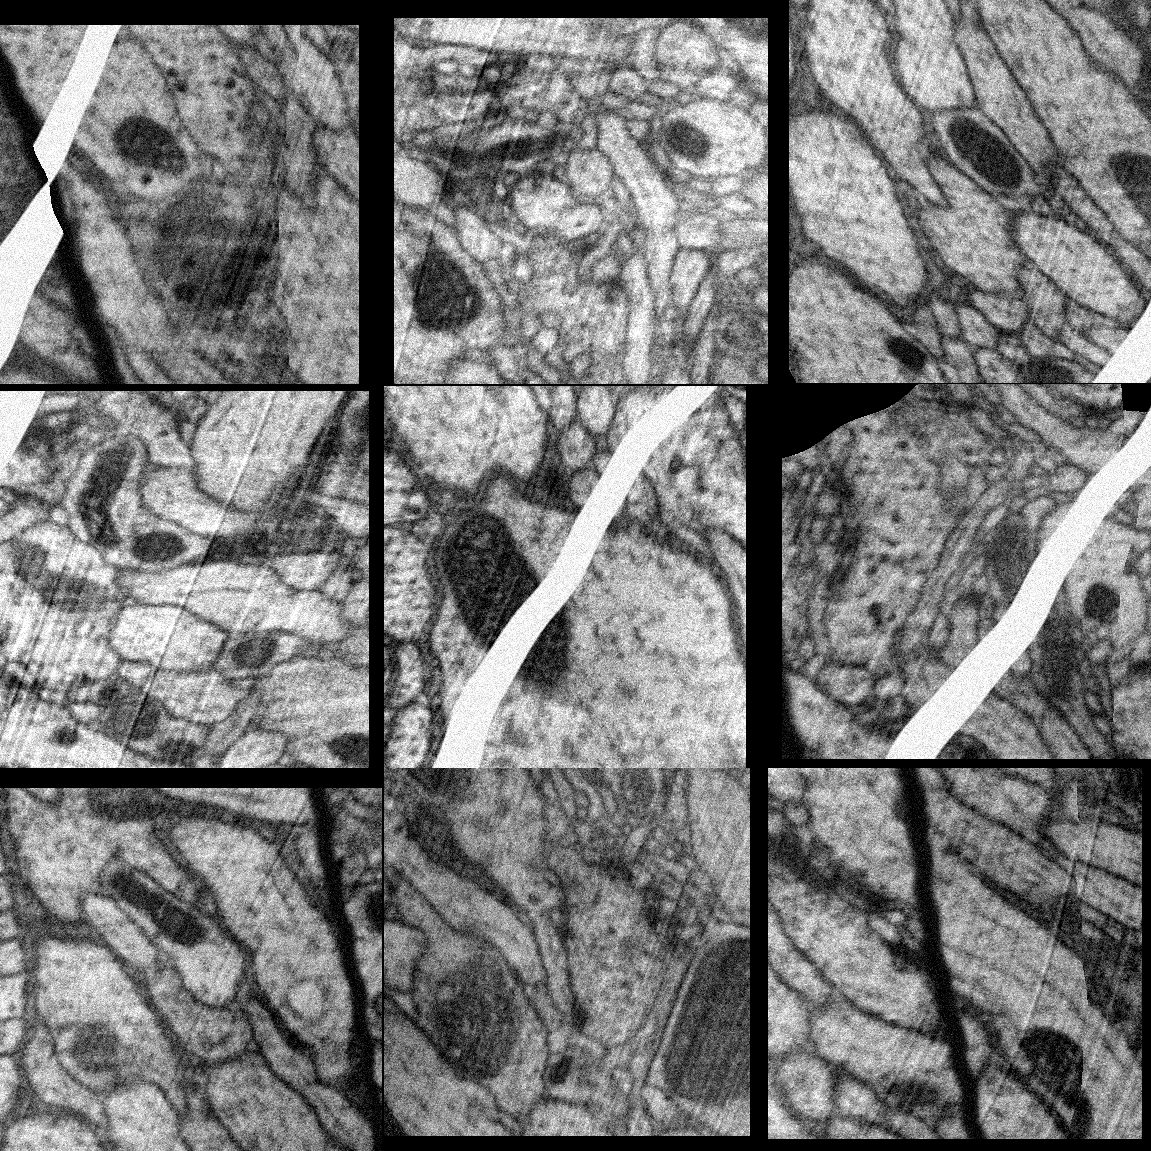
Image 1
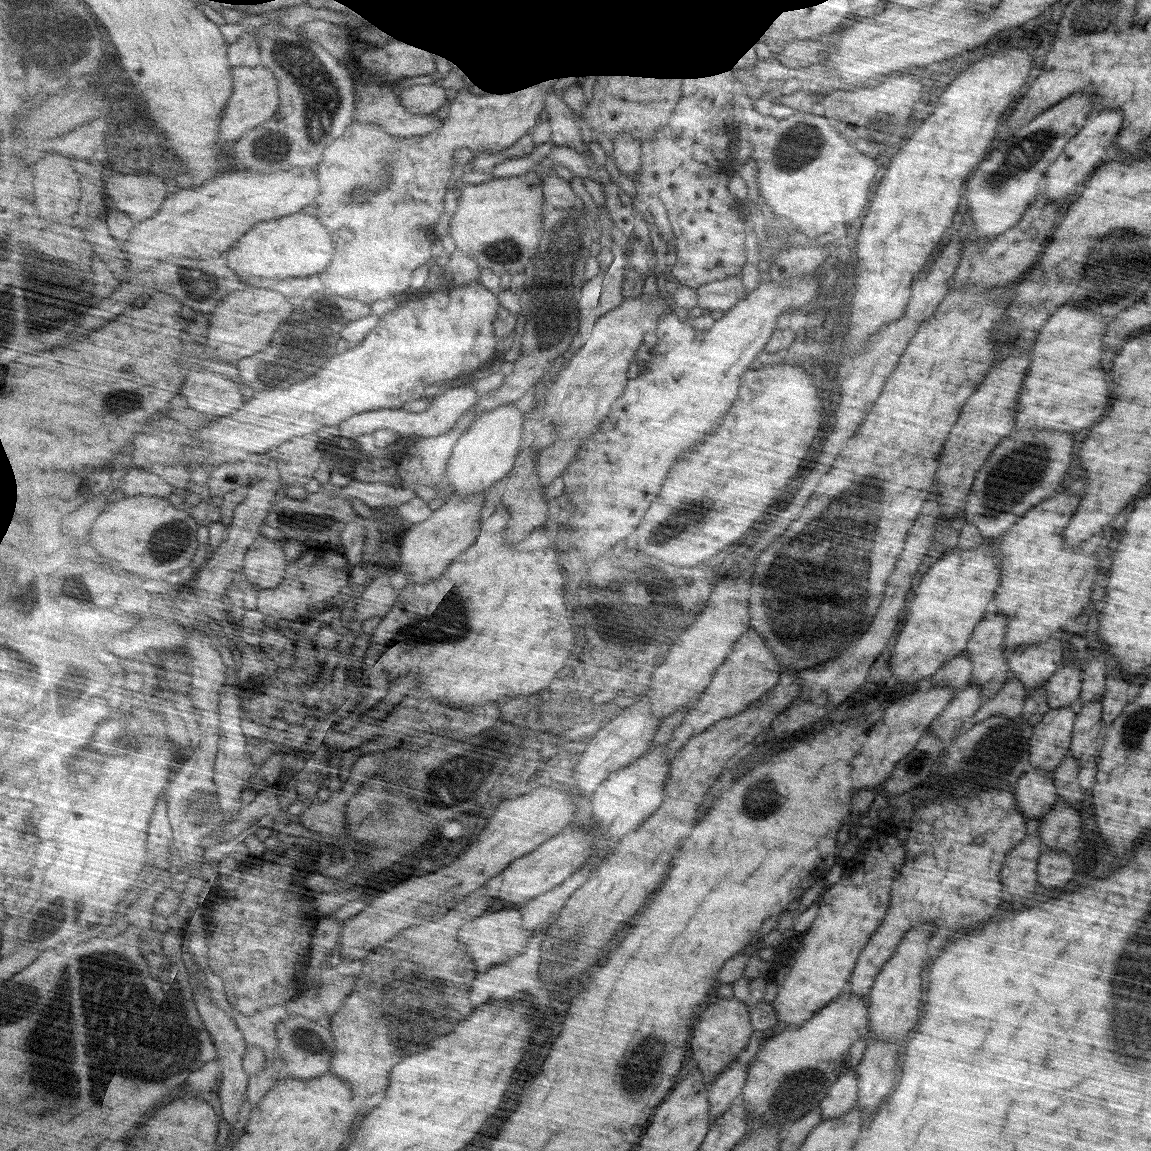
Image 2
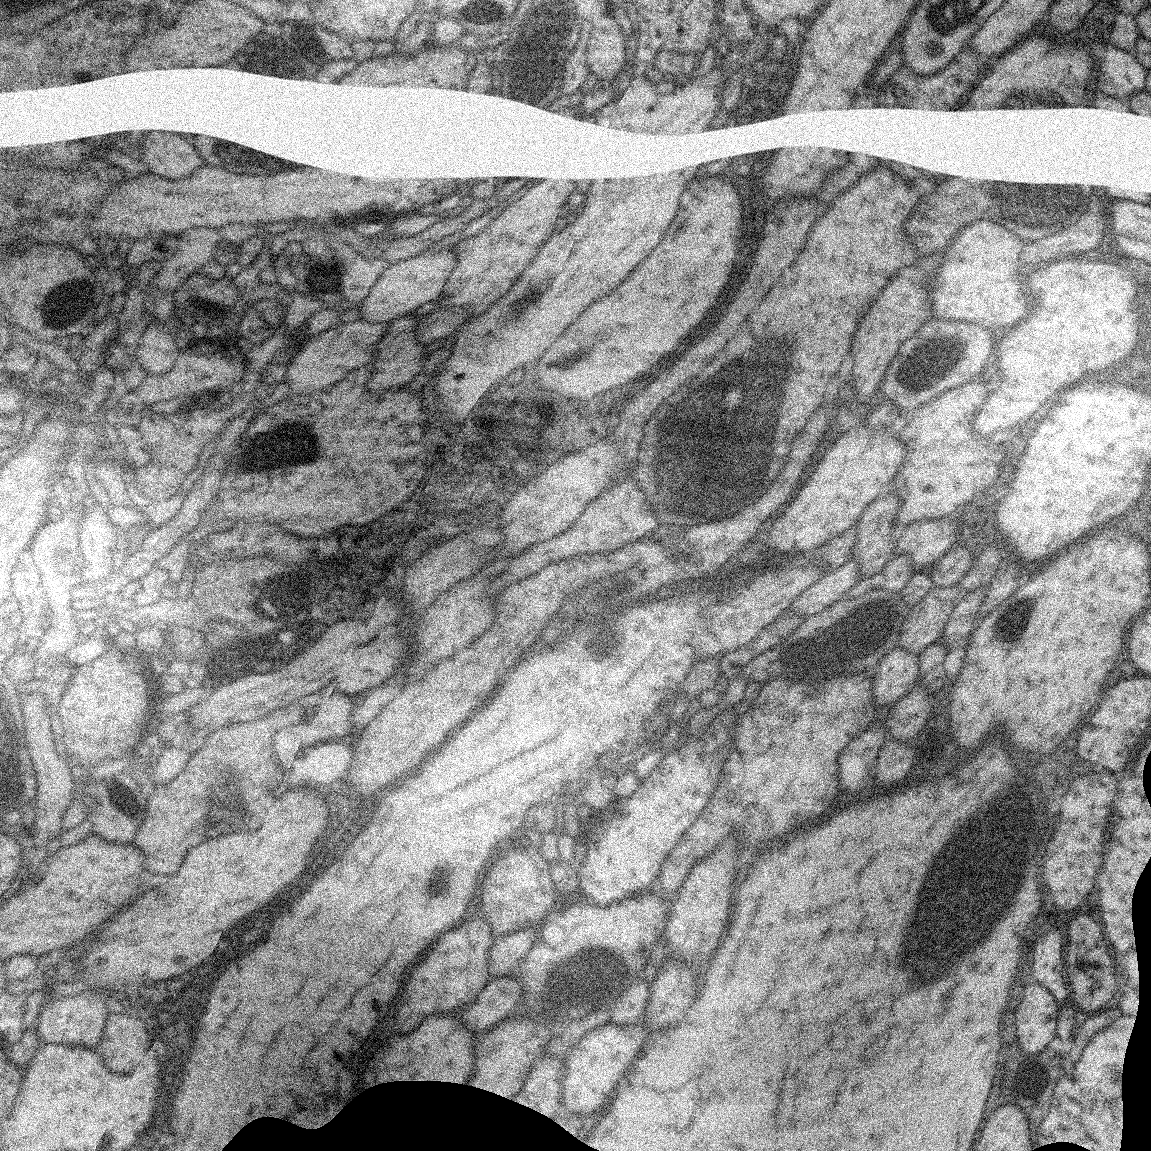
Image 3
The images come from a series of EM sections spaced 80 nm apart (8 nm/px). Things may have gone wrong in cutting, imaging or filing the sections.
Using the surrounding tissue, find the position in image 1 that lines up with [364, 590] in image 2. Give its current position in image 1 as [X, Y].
[493, 227]

